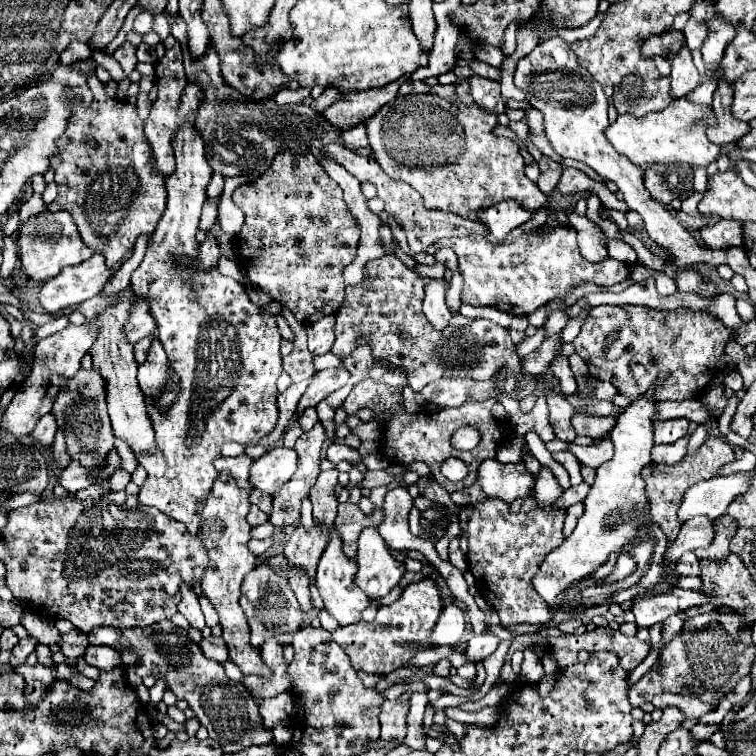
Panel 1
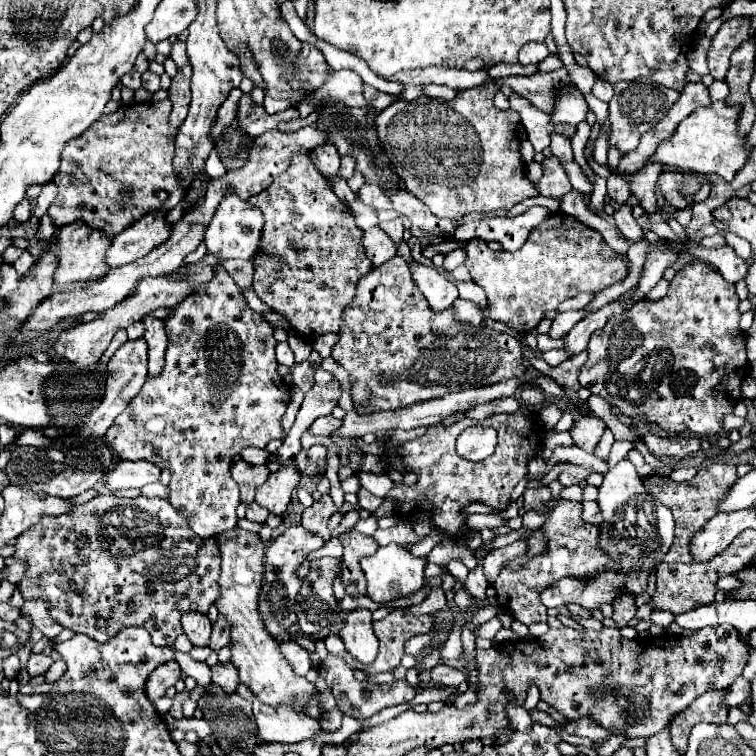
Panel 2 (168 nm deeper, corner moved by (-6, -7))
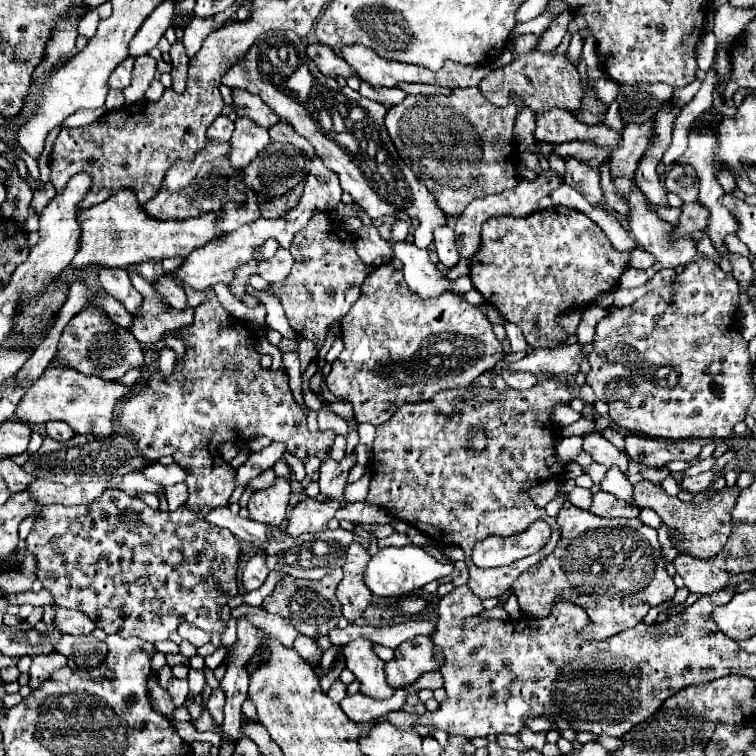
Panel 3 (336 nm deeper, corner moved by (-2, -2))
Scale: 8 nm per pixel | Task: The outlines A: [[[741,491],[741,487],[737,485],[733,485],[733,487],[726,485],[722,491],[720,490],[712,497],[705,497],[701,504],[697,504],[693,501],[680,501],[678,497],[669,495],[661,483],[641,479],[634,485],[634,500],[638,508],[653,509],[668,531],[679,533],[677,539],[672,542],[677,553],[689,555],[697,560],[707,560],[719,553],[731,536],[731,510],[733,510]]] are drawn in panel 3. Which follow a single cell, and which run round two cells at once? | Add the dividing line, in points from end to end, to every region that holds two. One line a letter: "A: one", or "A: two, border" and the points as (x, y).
A: one

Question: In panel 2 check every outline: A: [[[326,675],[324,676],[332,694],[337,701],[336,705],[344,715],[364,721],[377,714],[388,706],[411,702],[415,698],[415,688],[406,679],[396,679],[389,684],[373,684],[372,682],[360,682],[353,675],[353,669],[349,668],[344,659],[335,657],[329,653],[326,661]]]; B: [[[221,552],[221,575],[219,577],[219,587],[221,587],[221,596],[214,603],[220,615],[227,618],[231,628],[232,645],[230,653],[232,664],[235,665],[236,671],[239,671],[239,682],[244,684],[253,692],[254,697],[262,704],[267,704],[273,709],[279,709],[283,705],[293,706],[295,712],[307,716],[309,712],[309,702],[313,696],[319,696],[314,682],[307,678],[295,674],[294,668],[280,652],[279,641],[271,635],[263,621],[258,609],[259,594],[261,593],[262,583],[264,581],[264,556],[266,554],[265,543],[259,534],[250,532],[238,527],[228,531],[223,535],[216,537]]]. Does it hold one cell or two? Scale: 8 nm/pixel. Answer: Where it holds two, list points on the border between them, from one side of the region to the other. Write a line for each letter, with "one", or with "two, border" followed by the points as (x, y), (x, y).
A: one
B: one

